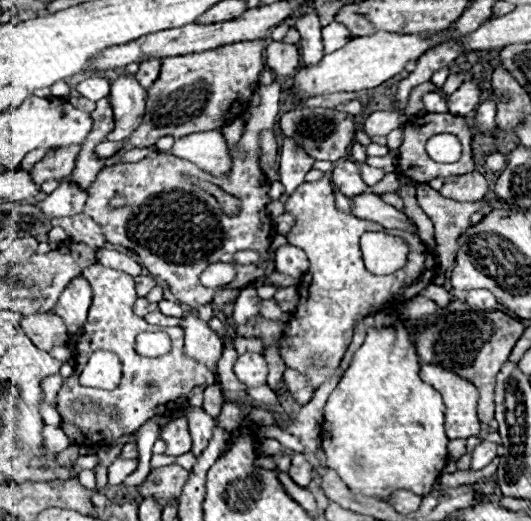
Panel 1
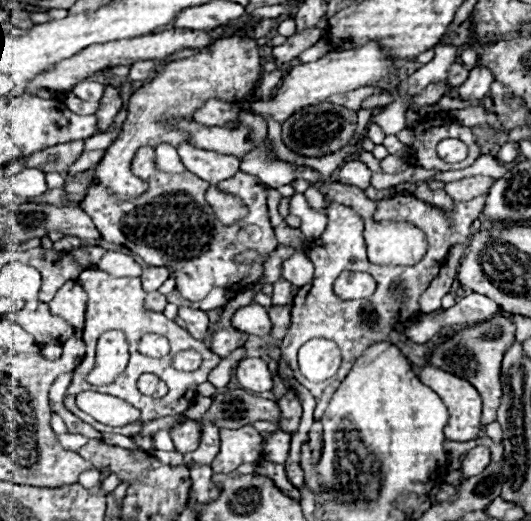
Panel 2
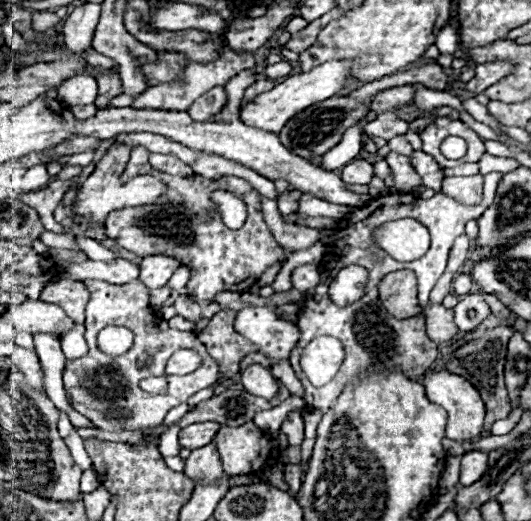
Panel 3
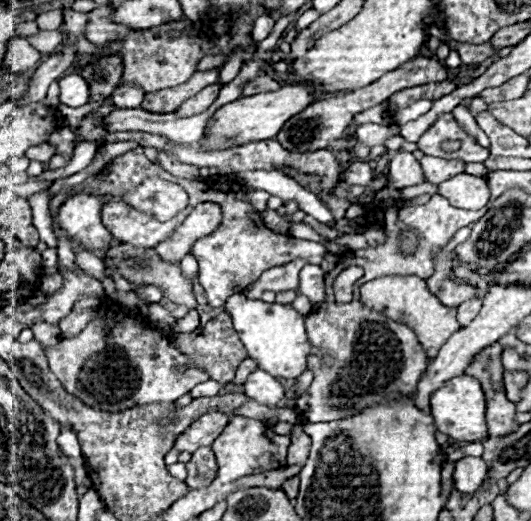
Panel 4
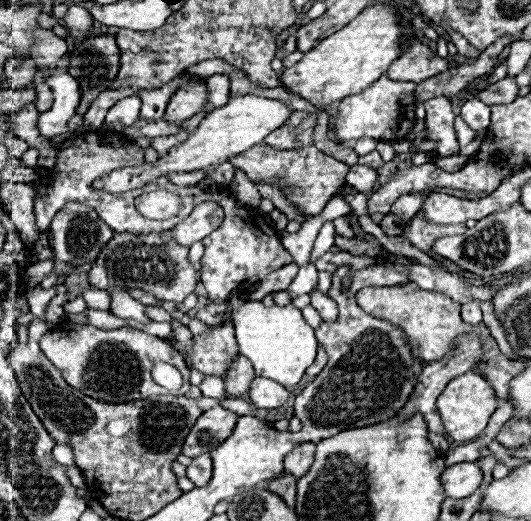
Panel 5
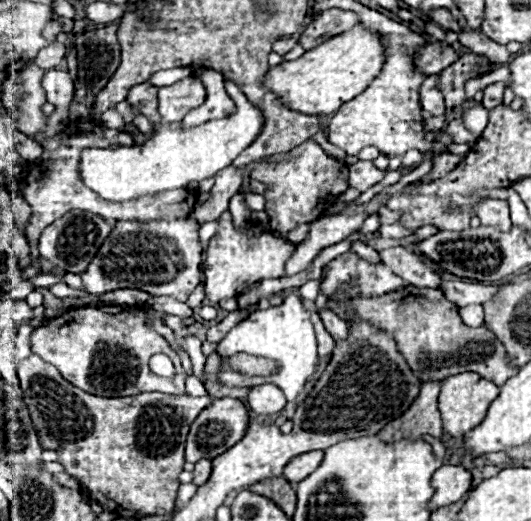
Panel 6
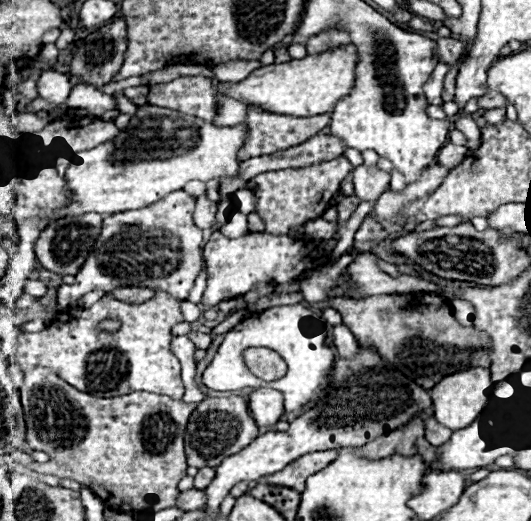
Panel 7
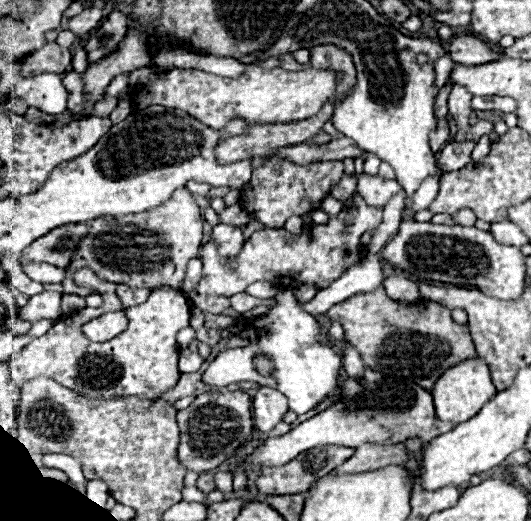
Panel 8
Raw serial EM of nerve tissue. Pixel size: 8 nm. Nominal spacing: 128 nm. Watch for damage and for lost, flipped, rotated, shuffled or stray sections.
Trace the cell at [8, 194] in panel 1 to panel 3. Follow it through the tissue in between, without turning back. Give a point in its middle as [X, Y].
[37, 178]

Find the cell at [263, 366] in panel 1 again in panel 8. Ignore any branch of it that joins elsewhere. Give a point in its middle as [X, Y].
[270, 406]

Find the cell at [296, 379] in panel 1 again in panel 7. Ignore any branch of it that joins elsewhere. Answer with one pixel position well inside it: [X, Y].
[294, 477]

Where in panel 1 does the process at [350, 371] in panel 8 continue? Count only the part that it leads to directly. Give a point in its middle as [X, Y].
[291, 260]

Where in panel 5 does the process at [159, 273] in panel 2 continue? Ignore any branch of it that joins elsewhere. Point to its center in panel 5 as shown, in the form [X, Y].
[207, 217]

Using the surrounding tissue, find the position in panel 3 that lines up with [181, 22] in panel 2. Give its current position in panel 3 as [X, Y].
[181, 22]

